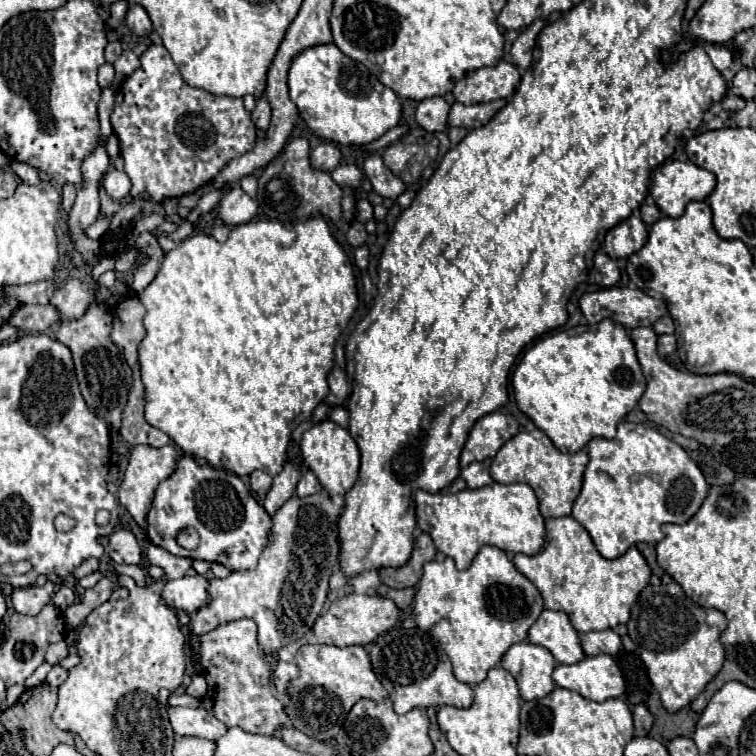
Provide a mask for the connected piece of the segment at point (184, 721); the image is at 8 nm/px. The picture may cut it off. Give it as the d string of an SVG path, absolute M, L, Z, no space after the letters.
M169 708L169 722L177 736L199 736L207 740L219 740L227 732L227 728L205 708Z

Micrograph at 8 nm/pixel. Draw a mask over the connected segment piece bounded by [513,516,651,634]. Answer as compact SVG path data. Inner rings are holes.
M571 516L547 520L545 528L549 542L543 552L537 556L515 554L513 558L517 570L539 588L545 608L565 612L579 634L627 624L633 604L651 578L651 568L639 550L633 546L625 556L615 560L603 558L589 532Z

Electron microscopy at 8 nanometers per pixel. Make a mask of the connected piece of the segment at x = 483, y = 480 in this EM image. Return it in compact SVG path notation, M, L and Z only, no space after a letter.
M473 462L473 464L465 466L461 470L461 476L465 478L465 482L467 482L469 488L483 488L483 486L489 486L493 482L489 470L481 462Z

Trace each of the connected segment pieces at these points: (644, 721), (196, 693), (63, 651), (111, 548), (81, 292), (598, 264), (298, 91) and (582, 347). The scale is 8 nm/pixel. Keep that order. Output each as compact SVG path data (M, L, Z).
M639 704L633 708L633 722L635 722L635 736L647 736L653 726L653 716L643 704Z
M193 676L191 684L189 684L187 690L185 690L185 694L193 696L193 698L203 698L205 692L207 692L207 682L205 682L203 676Z
M61 642L61 644L51 644L47 654L45 654L45 662L49 664L59 664L63 658L67 658L67 644Z
M129 530L113 532L105 552L118 564L139 564L141 560L141 548Z
M69 280L63 288L55 290L55 294L49 298L49 304L59 310L61 320L75 320L85 314L85 308L89 308L89 304L93 302L93 294L93 284Z
M597 252L593 262L595 262L595 268L599 270L599 274L603 278L601 280L603 286L613 286L619 282L619 268L615 266L615 262L609 256L605 256L603 252Z
M335 44L313 46L293 58L289 94L313 134L339 146L367 146L395 128L401 120L401 102L363 64L345 56Z
M609 318L535 342L515 368L511 384L521 412L565 454L579 452L595 436L615 438L617 424L645 392L635 346L625 328Z

